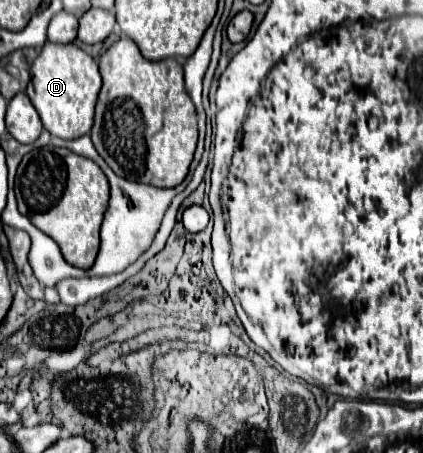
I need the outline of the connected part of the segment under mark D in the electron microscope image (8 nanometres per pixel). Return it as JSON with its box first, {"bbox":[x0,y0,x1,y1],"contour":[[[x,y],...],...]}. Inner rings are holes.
{"bbox":[26,43,102,139],"contour":[[[46,43],[30,67],[32,81],[26,89],[32,105],[40,113],[44,129],[60,139],[78,139],[90,133],[94,123],[94,107],[102,87],[98,63],[80,47],[68,43]]]}

